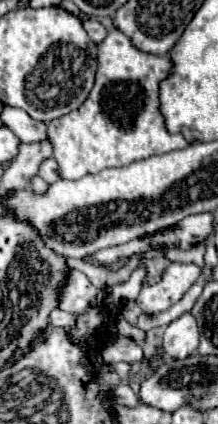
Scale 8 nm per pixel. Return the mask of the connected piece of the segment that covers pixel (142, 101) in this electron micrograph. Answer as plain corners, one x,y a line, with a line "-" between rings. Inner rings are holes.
108,29
108,35
98,43
98,69
96,81
88,99
66,117
58,117
48,123
48,137
54,145
54,159
60,165
60,177
80,179
88,173
98,173
106,167
124,167
134,161
148,159
152,155
164,155
174,149
186,149
188,143
182,135
170,135
164,127
164,117
158,109
158,89
160,81
170,73
170,59
142,53
132,45
132,41
118,29

